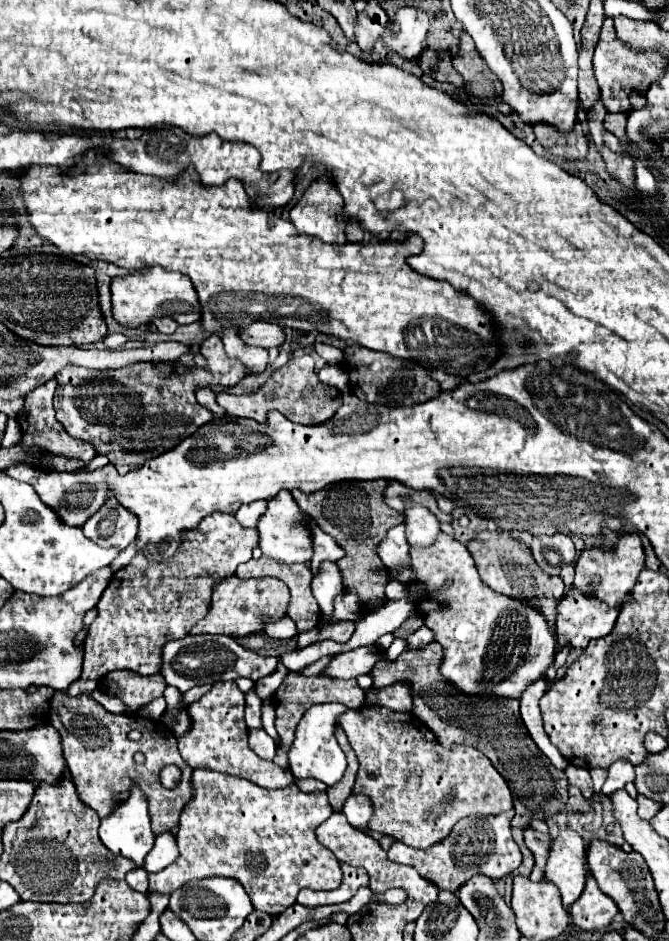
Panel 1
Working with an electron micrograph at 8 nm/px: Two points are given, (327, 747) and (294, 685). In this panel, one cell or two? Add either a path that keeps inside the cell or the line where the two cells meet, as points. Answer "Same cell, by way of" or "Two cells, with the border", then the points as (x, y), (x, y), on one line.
Two cells, with the border (290, 767), (288, 762), (289, 747), (294, 741), (297, 725), (303, 718), (303, 715), (312, 706), (318, 704), (334, 703), (348, 708)

